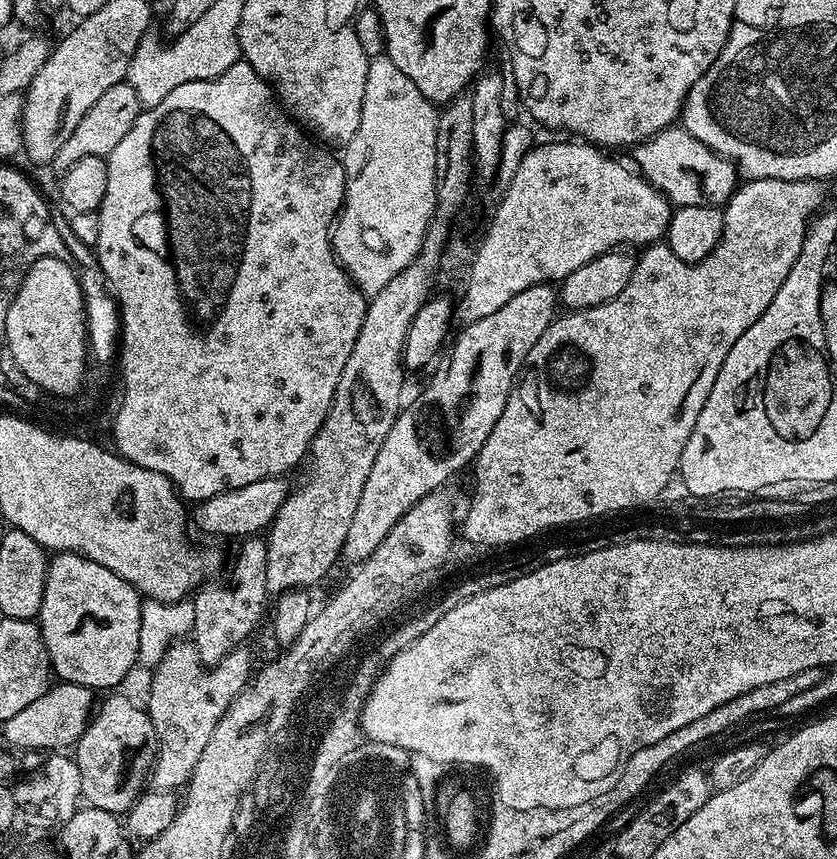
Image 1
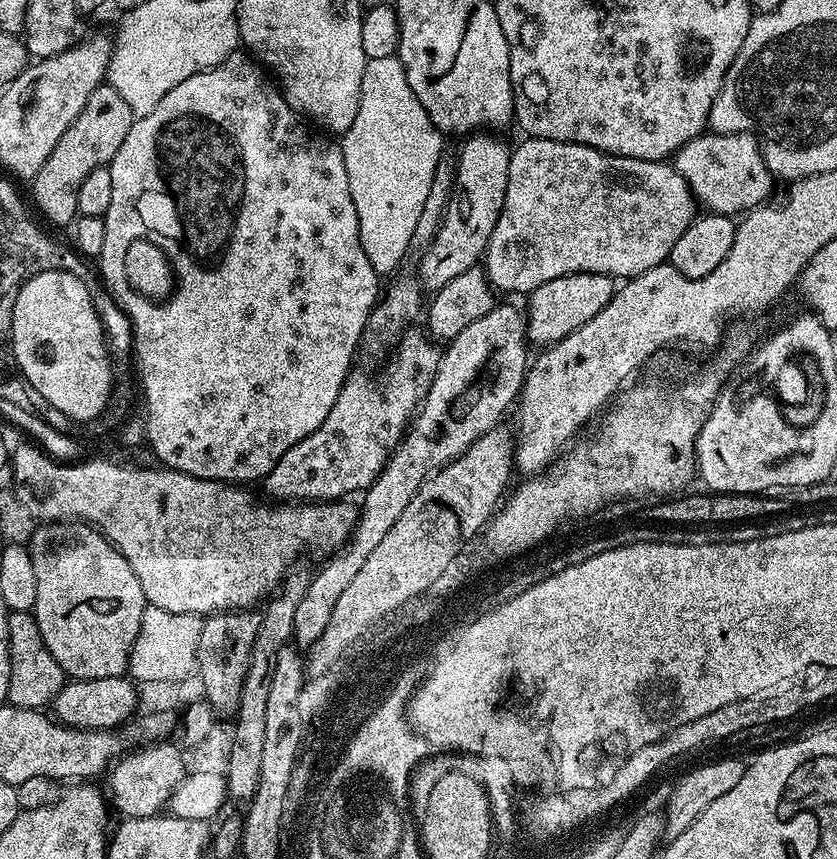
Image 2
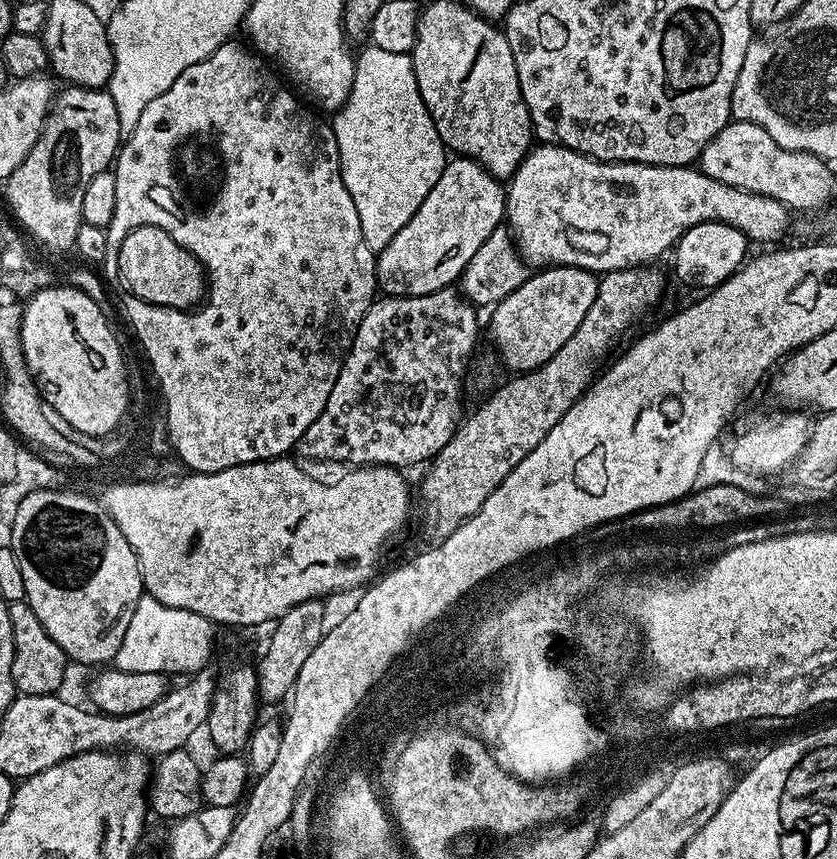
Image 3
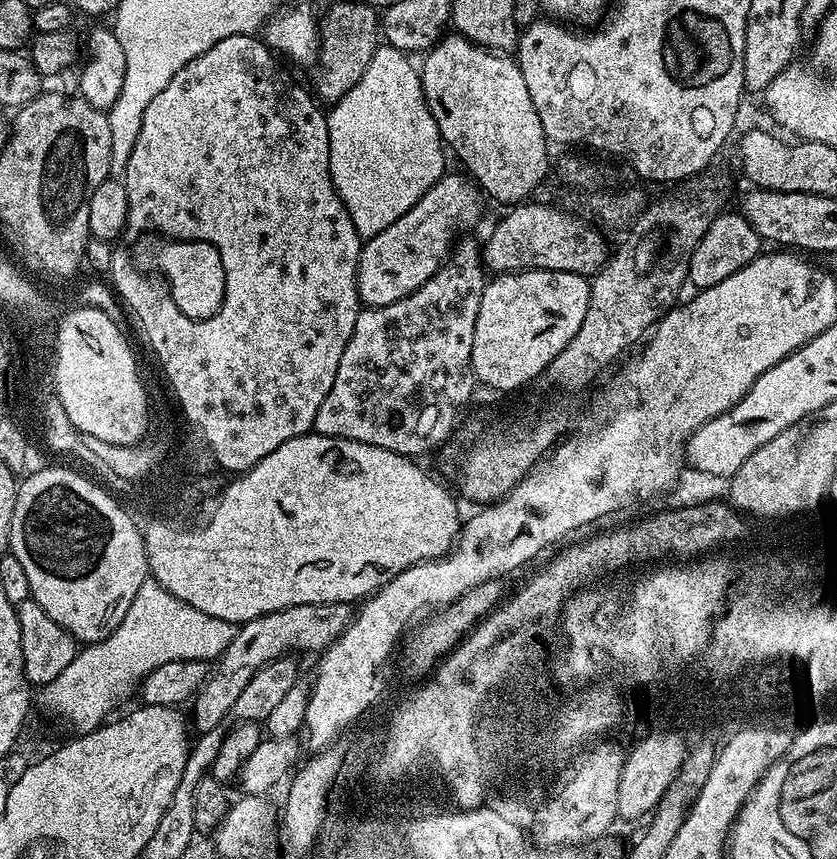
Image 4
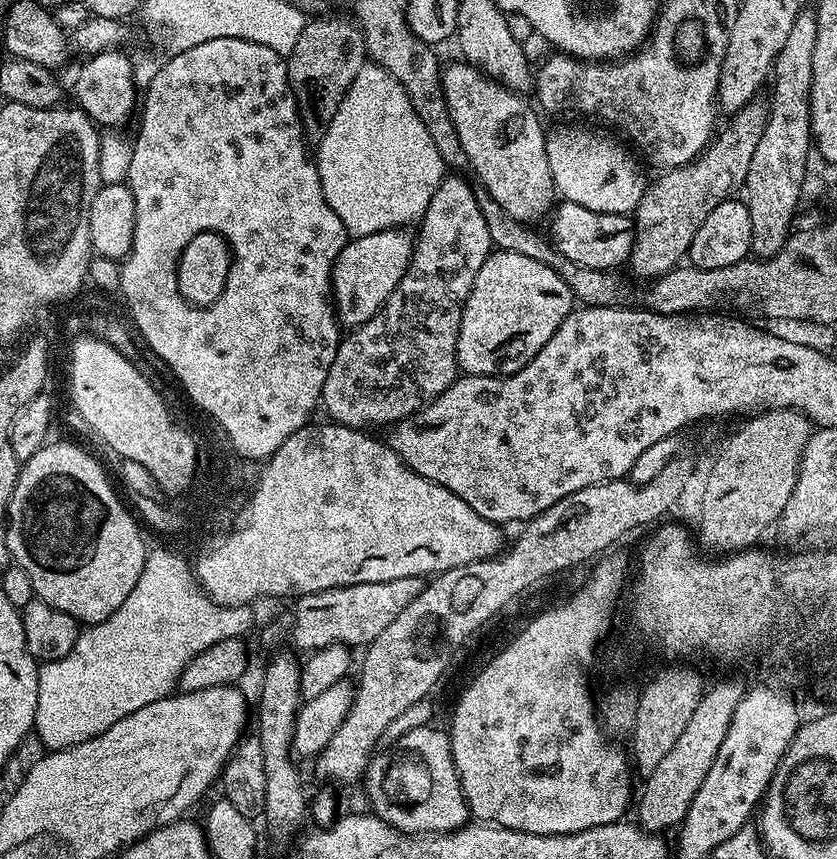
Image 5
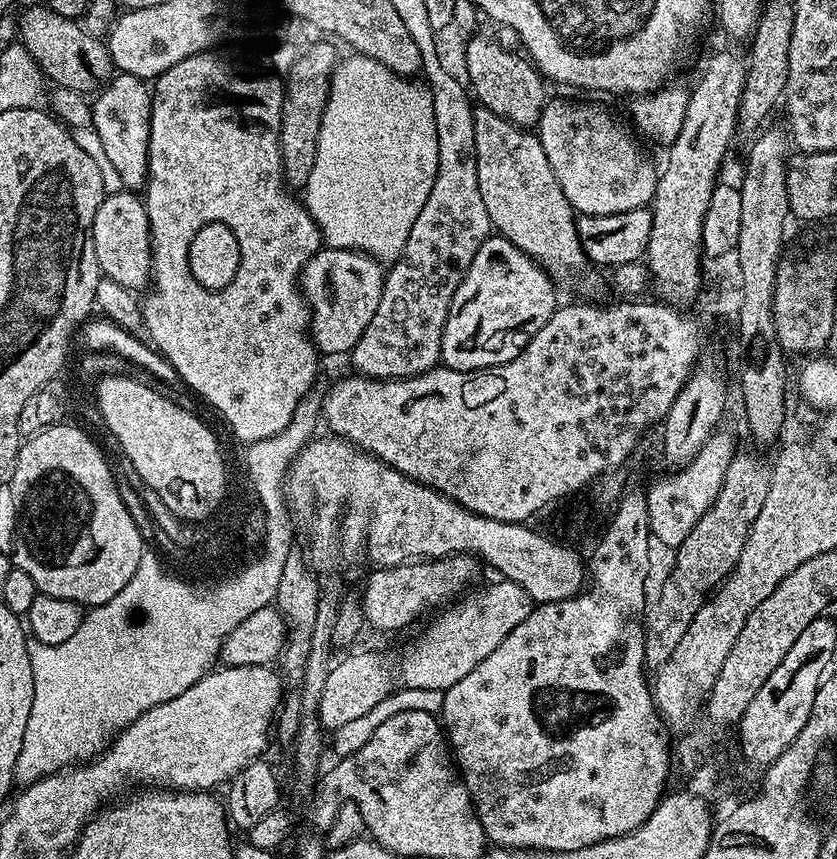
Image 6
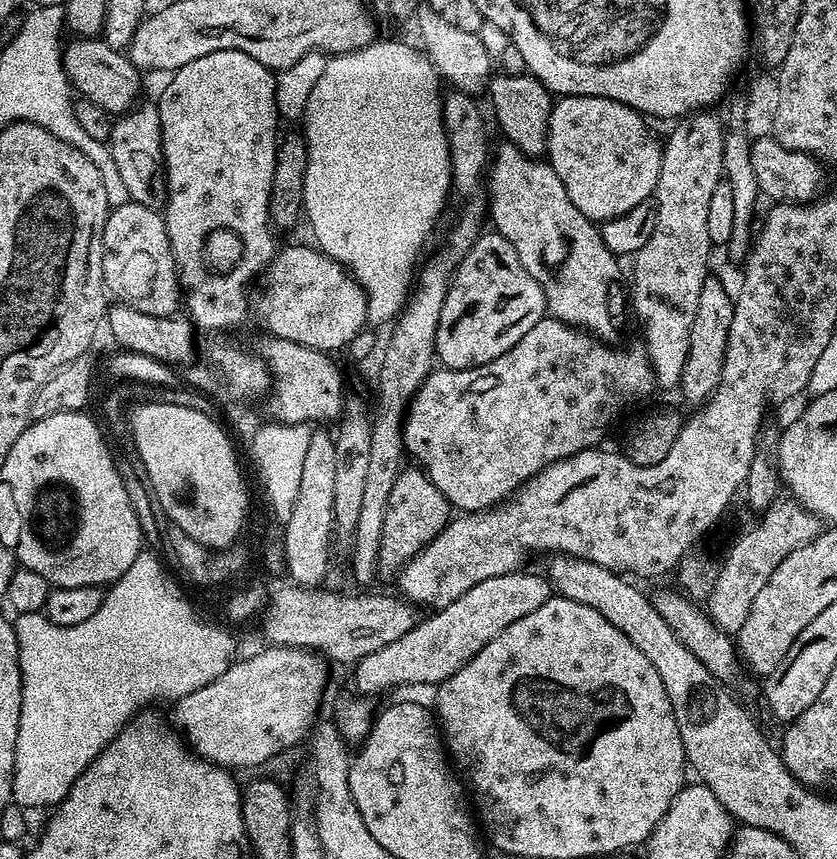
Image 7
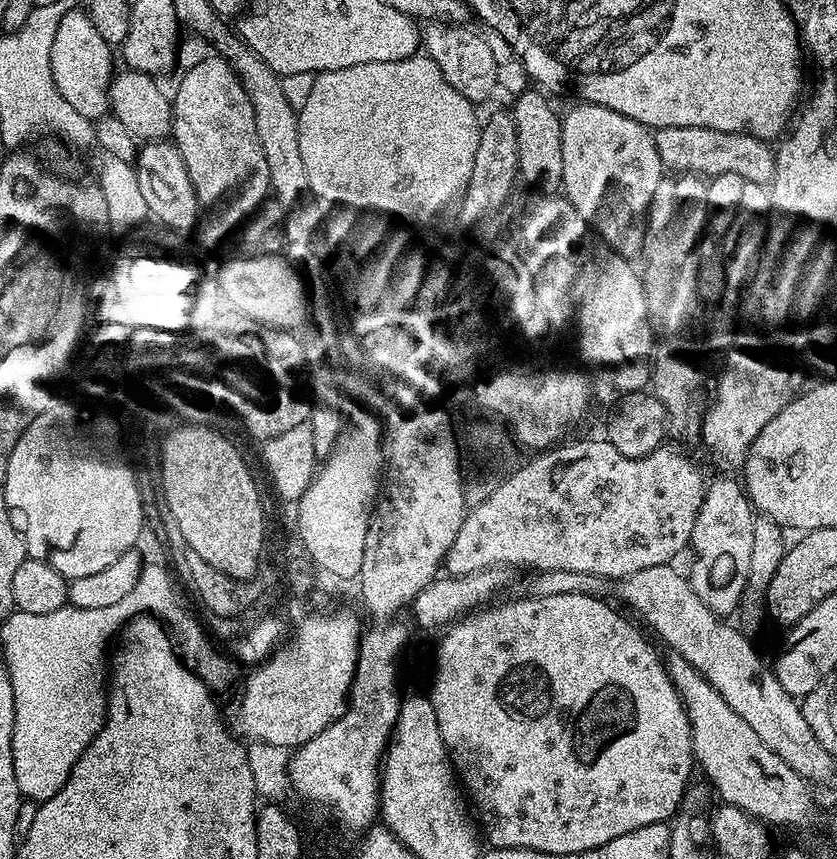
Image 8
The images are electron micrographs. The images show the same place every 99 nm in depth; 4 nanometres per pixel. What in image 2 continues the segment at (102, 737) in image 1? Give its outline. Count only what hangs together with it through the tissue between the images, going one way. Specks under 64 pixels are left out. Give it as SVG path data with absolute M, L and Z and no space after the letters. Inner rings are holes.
M148 742L133 748L136 749L129 756L121 755L107 773L107 791L110 793L111 803L114 808L116 803L117 810L121 812L119 815L124 818L159 816L169 807L172 791L185 778L186 758L183 758L172 742Z

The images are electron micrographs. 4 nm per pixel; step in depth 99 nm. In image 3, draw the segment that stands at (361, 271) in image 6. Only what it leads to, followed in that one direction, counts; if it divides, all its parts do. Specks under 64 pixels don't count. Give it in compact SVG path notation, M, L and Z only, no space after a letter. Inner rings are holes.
M452 158L447 161L442 170L442 174L438 178L438 182L434 186L434 190L430 190L430 194L426 194L426 198L422 202L422 206L418 206L418 210L414 214L414 218L410 218L410 222L406 222L406 226L402 226L402 230L398 230L398 234L394 234L394 238L390 238L387 246L380 251L376 257L376 282L379 291L384 296L425 296L426 294L434 294L440 292L443 288L455 285L463 276L466 266L470 262L470 258L474 258L474 254L478 254L482 242L486 242L486 238L490 238L490 234L494 234L496 228L501 227L506 220L506 188L501 181L497 180L488 171L483 168L477 160L467 158Z

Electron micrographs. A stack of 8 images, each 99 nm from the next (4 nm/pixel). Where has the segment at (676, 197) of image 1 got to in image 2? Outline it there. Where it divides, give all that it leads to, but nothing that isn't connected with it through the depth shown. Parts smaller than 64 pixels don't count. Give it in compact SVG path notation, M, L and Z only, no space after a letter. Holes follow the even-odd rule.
M712 132L698 135L678 149L674 157L674 167L678 174L682 174L682 178L686 178L697 201L703 207L705 204L709 213L718 216L735 217L736 212L747 214L771 197L768 195L772 192L774 177L764 161L761 141L750 132Z

